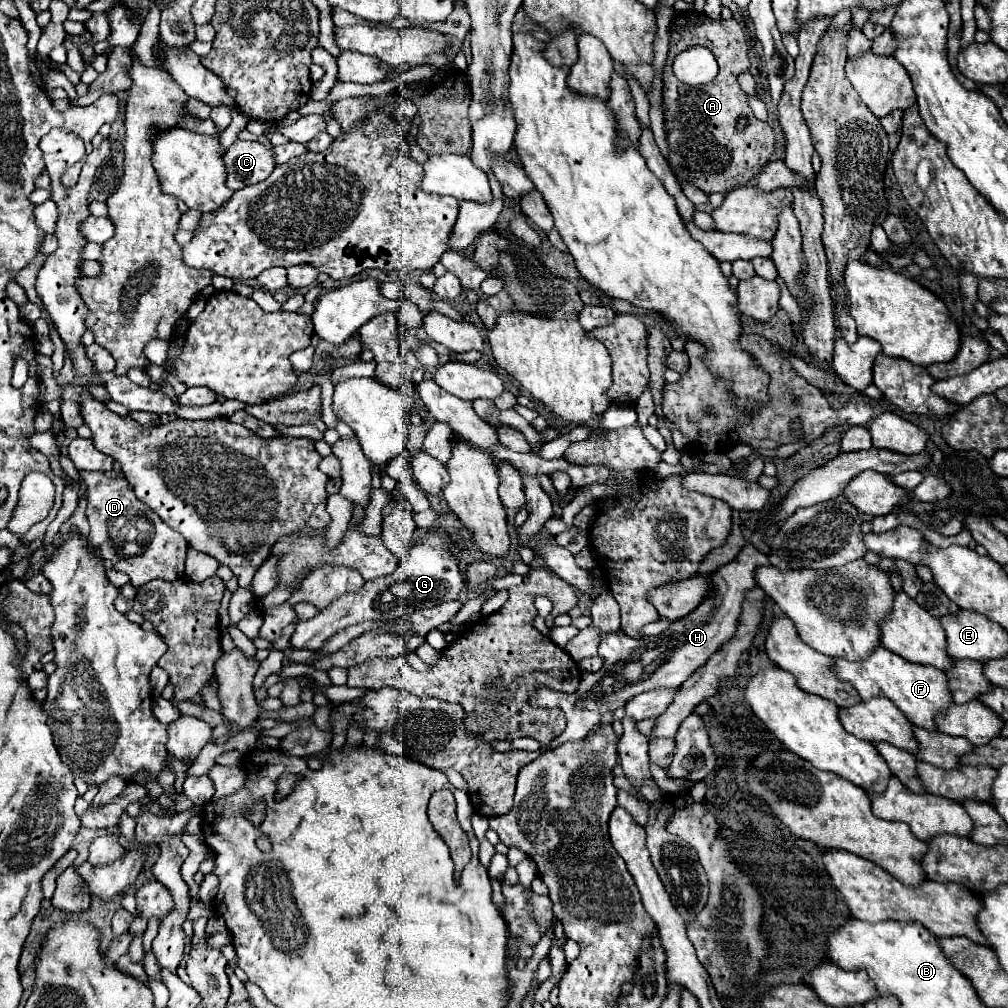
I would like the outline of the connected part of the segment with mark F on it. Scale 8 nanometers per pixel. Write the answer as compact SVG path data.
M874 647L874 651L868 655L868 659L862 659L862 661L848 661L848 659L838 657L832 663L832 673L840 681L850 683L862 699L870 699L872 695L888 697L906 715L906 719L910 723L916 723L918 727L924 727L928 731L936 729L934 715L942 707L946 709L952 703L952 697L948 695L950 691L946 685L944 671L940 671L932 665L910 663L884 647Z

